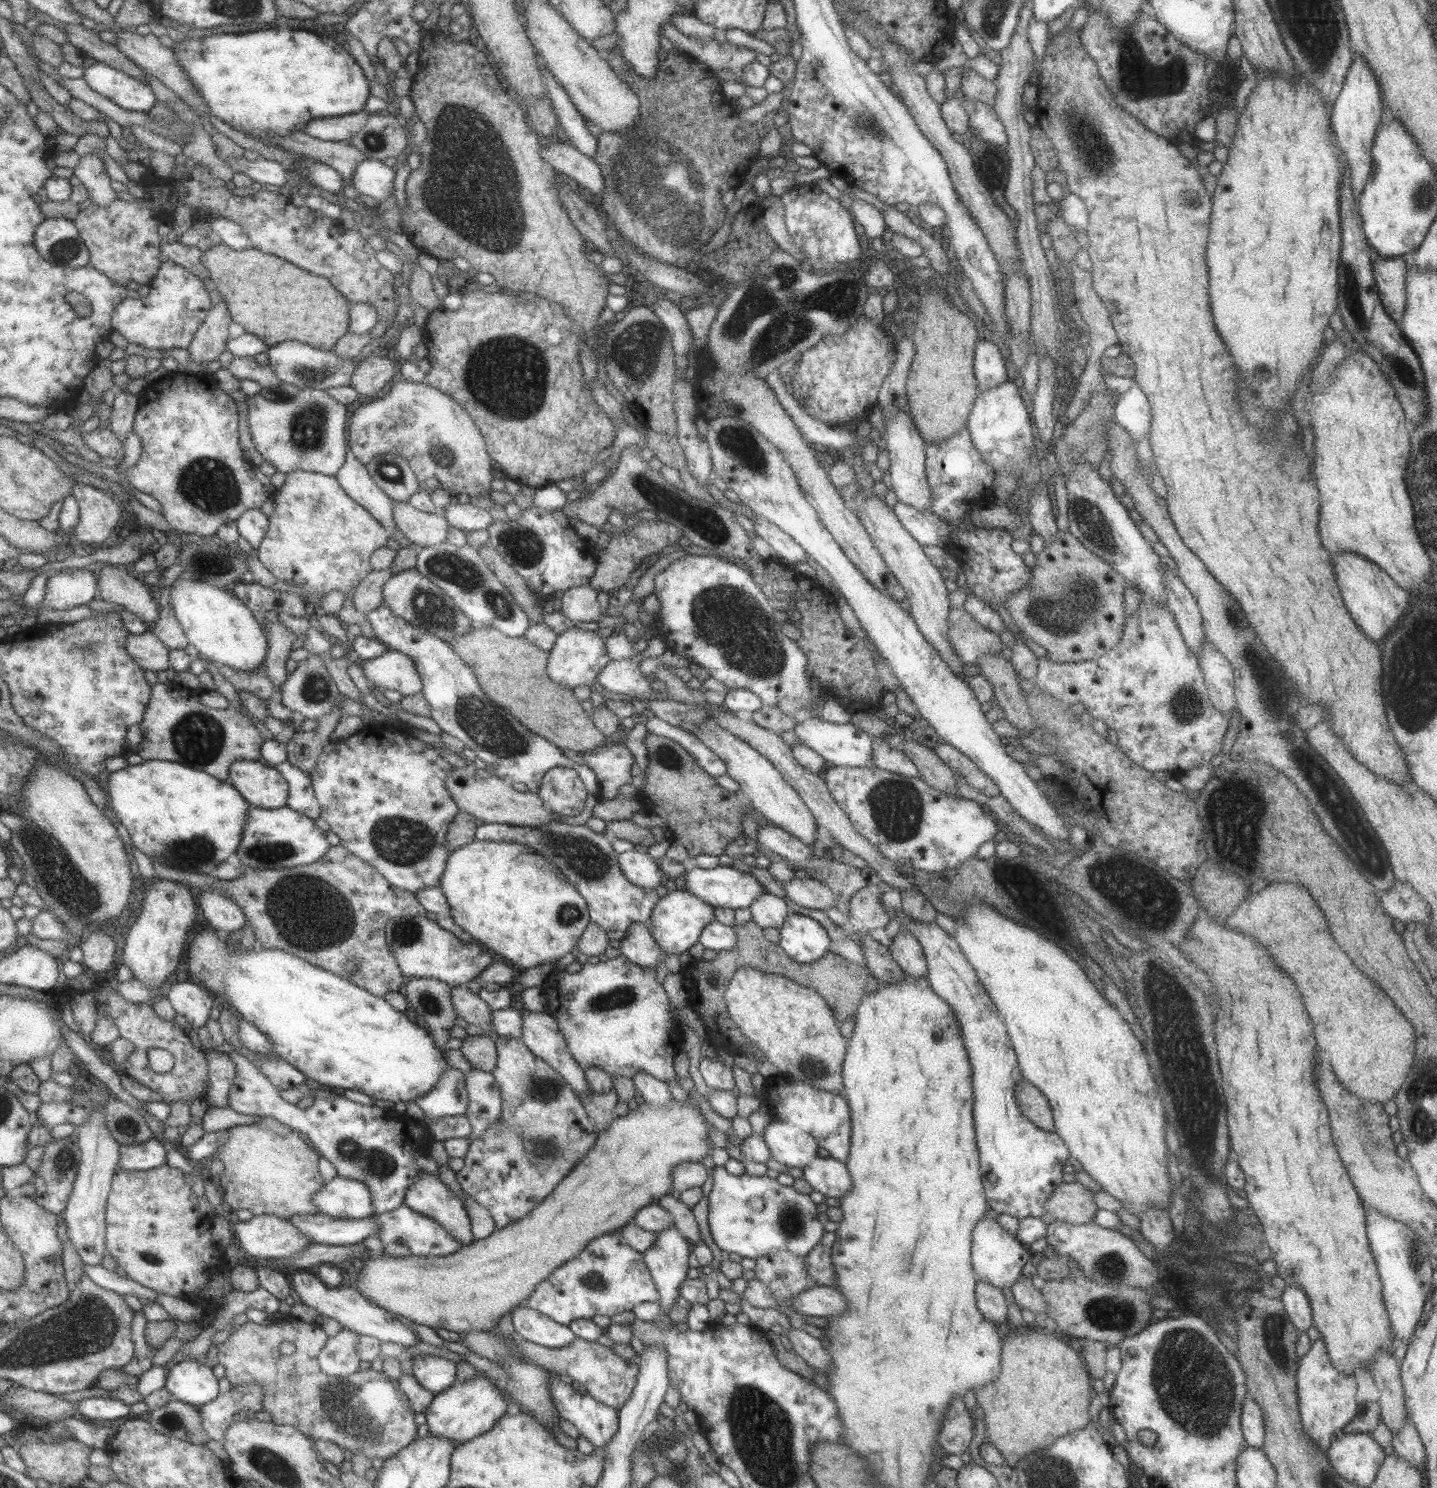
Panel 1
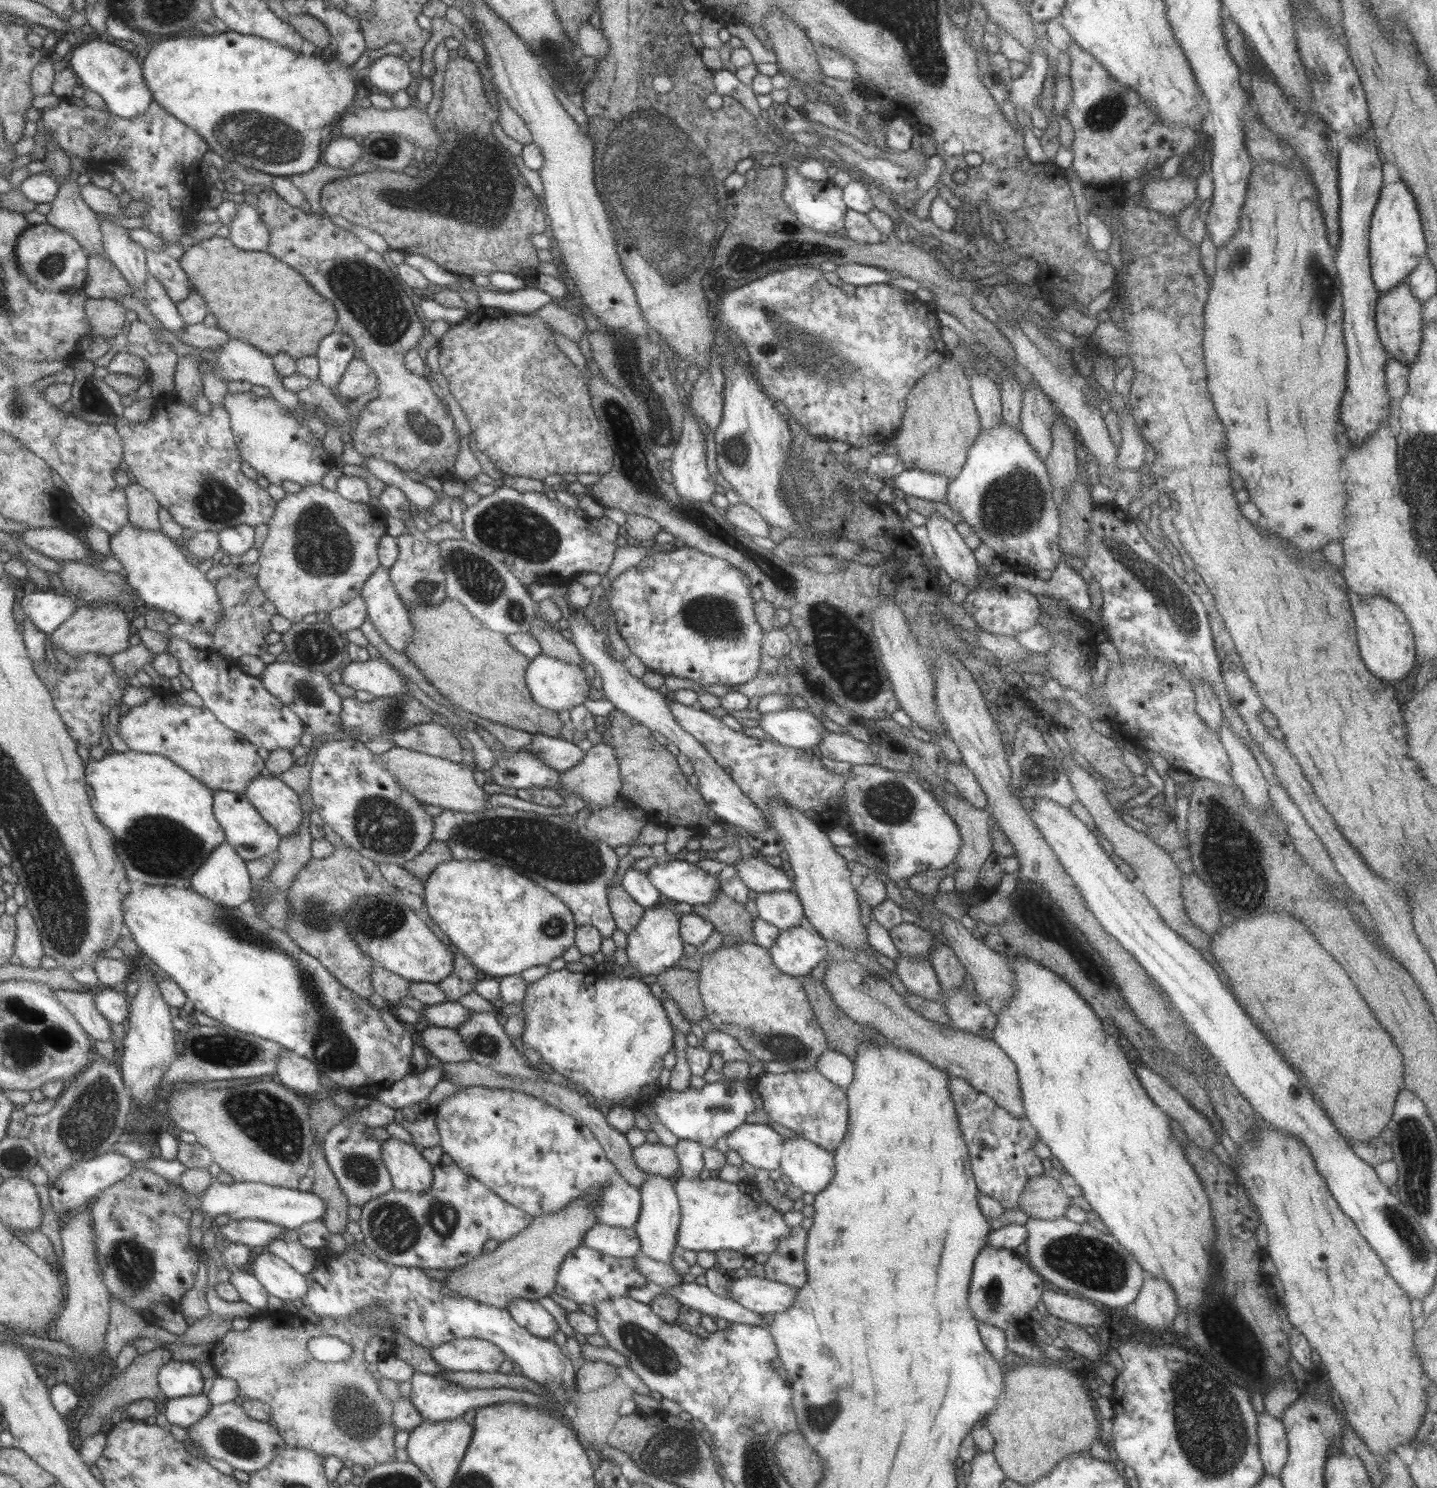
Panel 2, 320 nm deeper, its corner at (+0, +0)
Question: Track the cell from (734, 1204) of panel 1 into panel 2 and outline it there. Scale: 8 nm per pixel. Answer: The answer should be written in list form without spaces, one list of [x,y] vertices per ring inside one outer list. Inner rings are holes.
[[[677,1176],[673,1183],[680,1206],[676,1236],[678,1251],[714,1253],[719,1249],[733,1249],[747,1257],[758,1252],[770,1255],[778,1240],[789,1234],[790,1227],[783,1222],[782,1213],[756,1195],[751,1182],[730,1183],[718,1177],[701,1180]]]

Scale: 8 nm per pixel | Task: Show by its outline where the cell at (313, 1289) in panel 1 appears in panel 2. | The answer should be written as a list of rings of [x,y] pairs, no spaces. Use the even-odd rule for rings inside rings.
[[[264,1251],[253,1255],[248,1270],[261,1283],[269,1296],[276,1296],[282,1301],[302,1298],[307,1290],[303,1274],[293,1270],[287,1262],[278,1256]]]

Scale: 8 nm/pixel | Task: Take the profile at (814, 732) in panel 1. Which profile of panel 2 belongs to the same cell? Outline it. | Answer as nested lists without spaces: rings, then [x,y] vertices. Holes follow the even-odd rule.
[[[787,708],[777,712],[763,713],[757,720],[757,724],[765,734],[769,734],[779,744],[813,752],[822,734],[827,731],[807,709]]]

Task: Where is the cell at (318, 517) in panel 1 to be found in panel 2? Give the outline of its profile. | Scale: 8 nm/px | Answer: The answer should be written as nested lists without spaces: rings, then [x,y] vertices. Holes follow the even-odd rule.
[[[314,484],[313,486],[303,486],[301,491],[296,493],[285,493],[285,496],[276,502],[275,510],[271,515],[268,522],[268,533],[259,549],[258,554],[258,574],[257,584],[259,589],[263,592],[263,595],[267,600],[273,604],[275,611],[279,616],[288,620],[291,623],[297,623],[302,620],[306,615],[316,614],[317,612],[323,611],[328,614],[331,610],[342,606],[347,603],[348,600],[359,595],[361,592],[361,586],[365,584],[365,580],[379,568],[378,556],[376,554],[379,538],[382,534],[386,533],[386,524],[384,523],[385,517],[377,510],[377,508],[367,504],[361,504],[359,502],[351,502],[345,500],[336,490],[329,491],[320,484]]]

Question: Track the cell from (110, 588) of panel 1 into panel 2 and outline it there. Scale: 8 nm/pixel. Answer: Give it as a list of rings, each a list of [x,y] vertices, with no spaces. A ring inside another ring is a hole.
[[[25,529],[15,539],[59,562],[83,562],[91,554],[91,548],[65,529]]]

